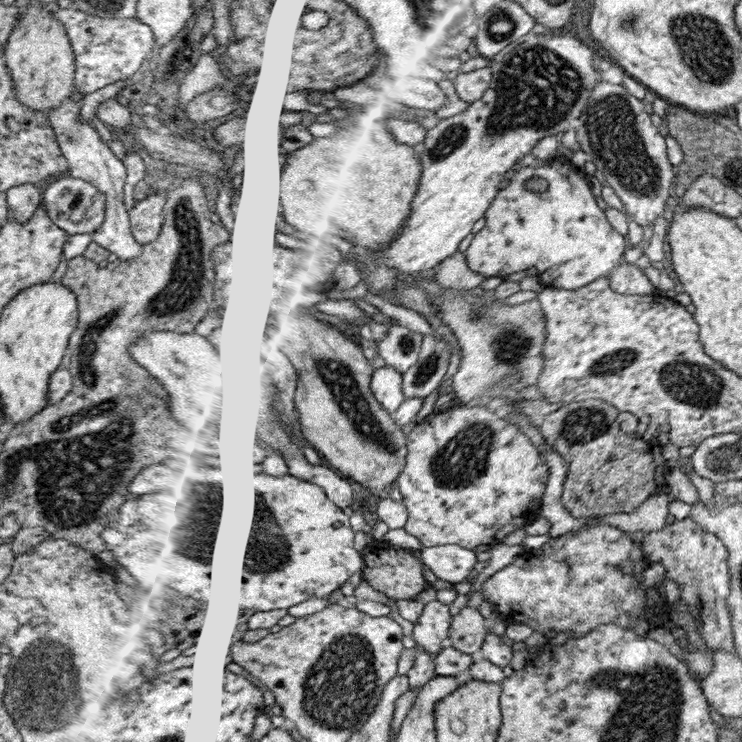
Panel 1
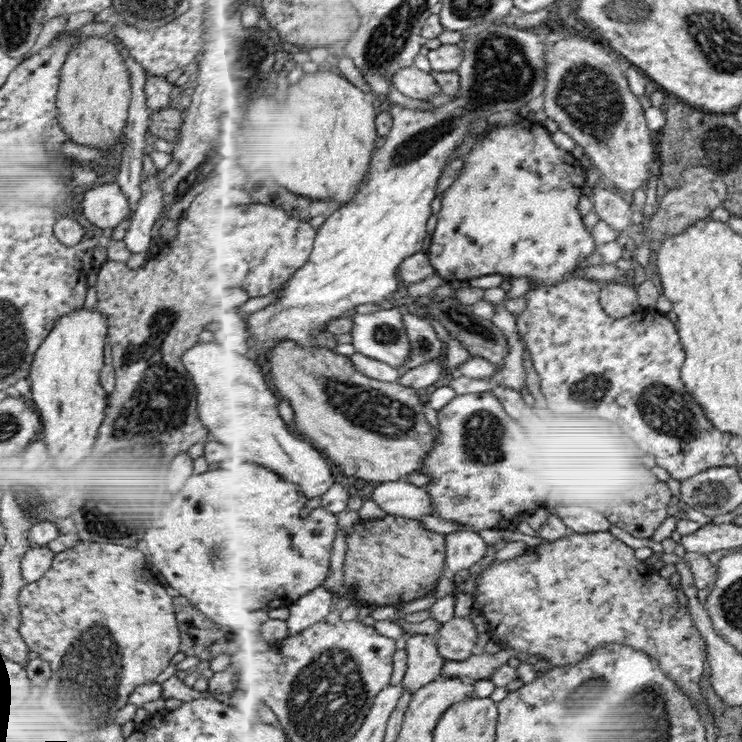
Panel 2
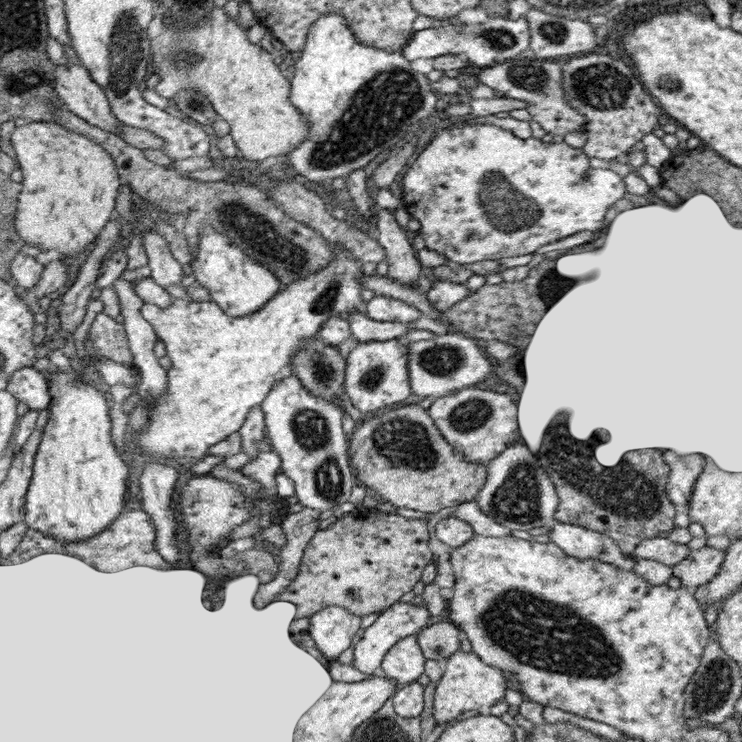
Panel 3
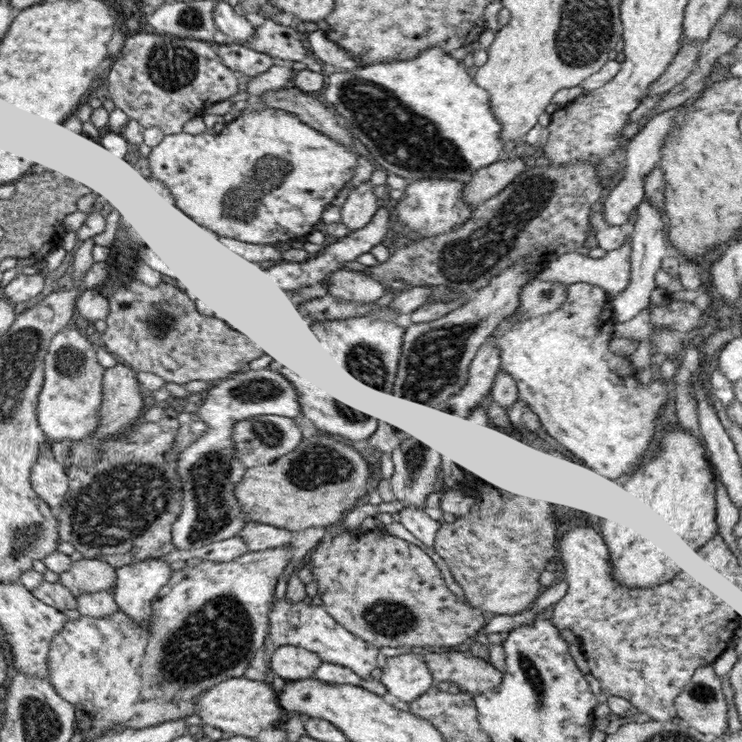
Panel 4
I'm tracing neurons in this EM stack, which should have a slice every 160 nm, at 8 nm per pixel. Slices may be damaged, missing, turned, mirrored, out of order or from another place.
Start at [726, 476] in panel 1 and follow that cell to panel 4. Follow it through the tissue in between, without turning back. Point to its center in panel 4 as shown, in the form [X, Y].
[48, 479]

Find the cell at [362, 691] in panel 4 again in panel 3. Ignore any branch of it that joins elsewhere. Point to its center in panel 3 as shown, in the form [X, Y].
[324, 723]

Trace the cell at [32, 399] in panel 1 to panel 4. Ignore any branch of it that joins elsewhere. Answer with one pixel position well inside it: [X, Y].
[668, 506]

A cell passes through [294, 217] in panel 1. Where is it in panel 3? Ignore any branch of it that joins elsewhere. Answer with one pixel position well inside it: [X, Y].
[245, 83]

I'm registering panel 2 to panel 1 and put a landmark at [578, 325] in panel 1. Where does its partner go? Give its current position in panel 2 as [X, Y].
[563, 333]

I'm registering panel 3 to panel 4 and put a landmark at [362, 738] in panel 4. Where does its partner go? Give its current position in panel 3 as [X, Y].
[373, 714]

